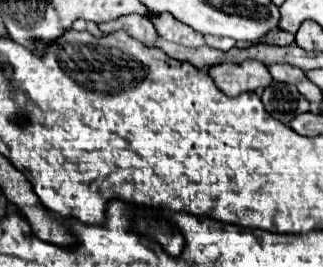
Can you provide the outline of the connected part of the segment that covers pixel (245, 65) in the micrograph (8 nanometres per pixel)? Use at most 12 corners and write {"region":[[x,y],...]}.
{"region":[[261,61],[215,63],[209,75],[229,97],[261,91],[271,73]]}

